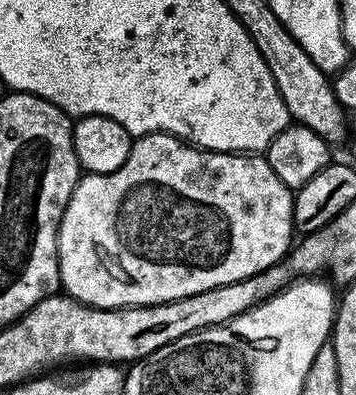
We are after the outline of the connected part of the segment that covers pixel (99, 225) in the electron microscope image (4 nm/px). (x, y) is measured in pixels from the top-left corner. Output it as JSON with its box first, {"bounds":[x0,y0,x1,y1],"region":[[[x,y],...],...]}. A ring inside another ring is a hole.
{"bounds":[57,133,294,309],"region":[[[147,133],[138,136],[133,142],[133,146],[123,163],[123,167],[119,167],[110,173],[90,173],[82,176],[81,180],[77,182],[75,191],[63,211],[61,222],[59,223],[59,231],[57,232],[57,266],[59,267],[60,288],[63,290],[64,296],[73,297],[76,301],[84,303],[84,305],[99,307],[100,309],[125,309],[129,305],[162,305],[168,301],[183,299],[187,295],[199,295],[203,291],[211,291],[211,287],[223,287],[227,283],[239,283],[239,279],[247,279],[251,275],[255,275],[259,271],[263,271],[267,267],[277,264],[278,261],[284,258],[285,254],[289,252],[291,246],[294,244],[293,195],[294,190],[287,188],[283,183],[283,179],[279,179],[279,175],[275,175],[275,171],[271,171],[271,163],[264,156],[251,153],[214,153],[210,150],[199,149],[195,145],[190,145],[189,142],[183,141],[179,137],[172,137],[170,133]]]}

